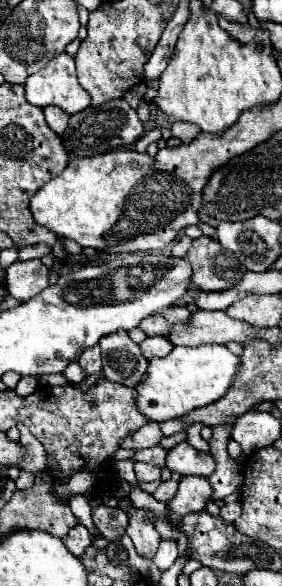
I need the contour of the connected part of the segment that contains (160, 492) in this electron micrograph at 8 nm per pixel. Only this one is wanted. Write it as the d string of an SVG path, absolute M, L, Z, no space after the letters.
M175 479L161 481L161 485L155 489L153 497L155 497L157 501L163 501L163 503L167 503L167 501L171 501L171 497L175 495L175 491L177 491L177 481L175 481Z

